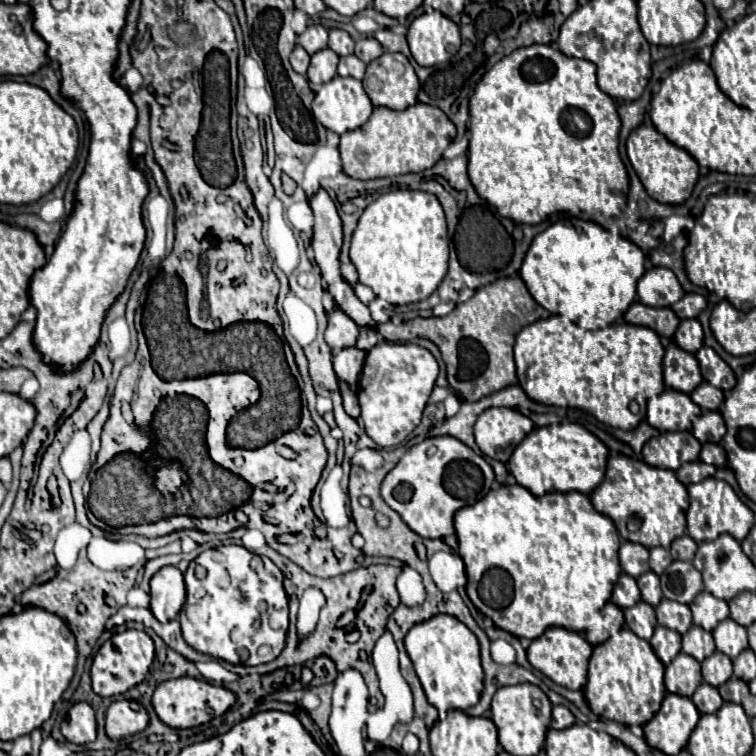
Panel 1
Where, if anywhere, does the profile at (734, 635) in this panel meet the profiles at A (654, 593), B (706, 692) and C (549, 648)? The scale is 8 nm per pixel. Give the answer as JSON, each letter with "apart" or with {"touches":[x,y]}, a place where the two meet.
{"A":"apart","B":"apart","C":"apart"}

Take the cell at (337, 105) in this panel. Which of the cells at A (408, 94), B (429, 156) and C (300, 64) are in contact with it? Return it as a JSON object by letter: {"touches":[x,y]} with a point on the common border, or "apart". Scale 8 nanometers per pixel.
{"A":{"touches":[366,94]},"B":{"touches":[361,126]},"C":"apart"}

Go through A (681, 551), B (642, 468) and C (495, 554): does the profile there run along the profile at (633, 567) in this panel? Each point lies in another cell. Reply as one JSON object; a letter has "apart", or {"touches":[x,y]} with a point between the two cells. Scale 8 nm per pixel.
{"A":"apart","B":{"touches":[636,542]},"C":{"touches":[619,558]}}

